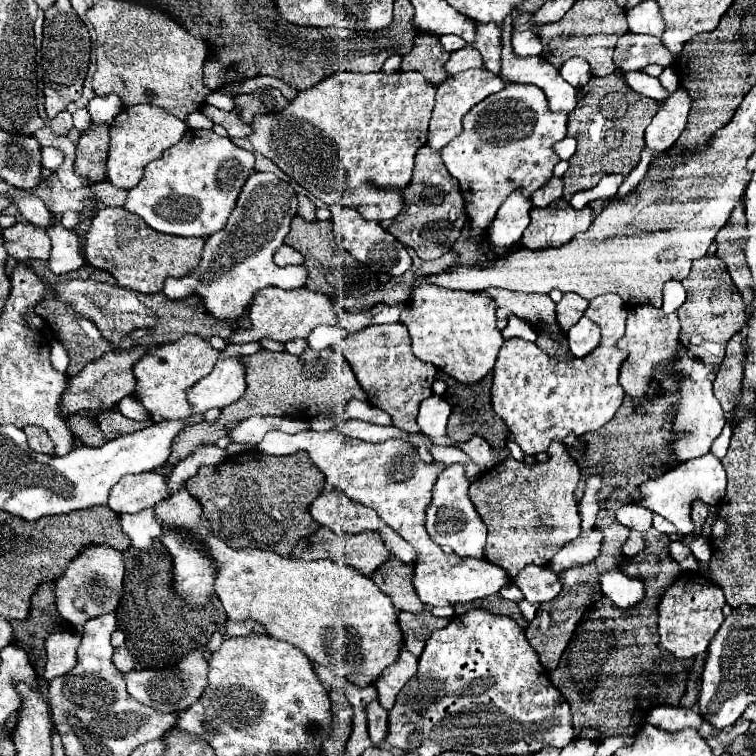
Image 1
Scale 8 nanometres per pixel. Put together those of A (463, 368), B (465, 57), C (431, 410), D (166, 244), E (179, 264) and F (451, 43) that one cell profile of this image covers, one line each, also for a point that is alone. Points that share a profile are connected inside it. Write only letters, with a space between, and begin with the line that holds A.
A
B
C
D E
F

